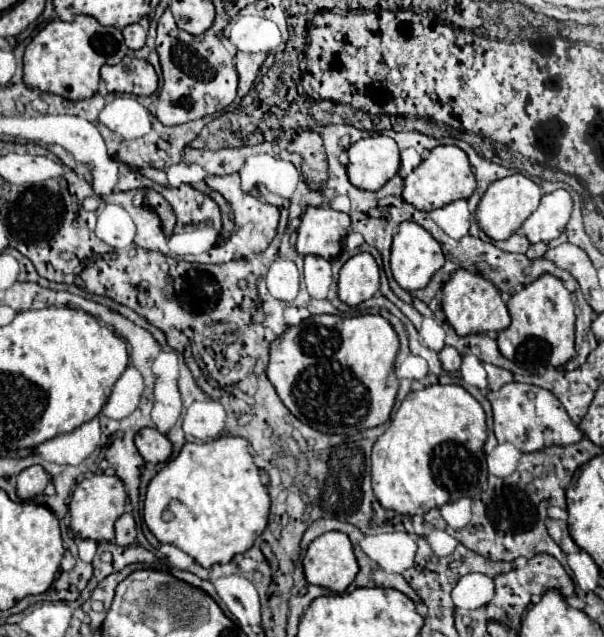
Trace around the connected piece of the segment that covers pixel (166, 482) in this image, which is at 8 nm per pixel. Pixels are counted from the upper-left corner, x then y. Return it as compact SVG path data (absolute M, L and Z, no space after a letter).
M223 435L209 443L185 443L179 455L167 461L167 465L151 479L143 513L149 531L161 543L171 543L183 549L205 569L215 563L229 563L235 555L251 549L269 519L269 493L259 477L259 467L253 463L249 441L243 437Z

